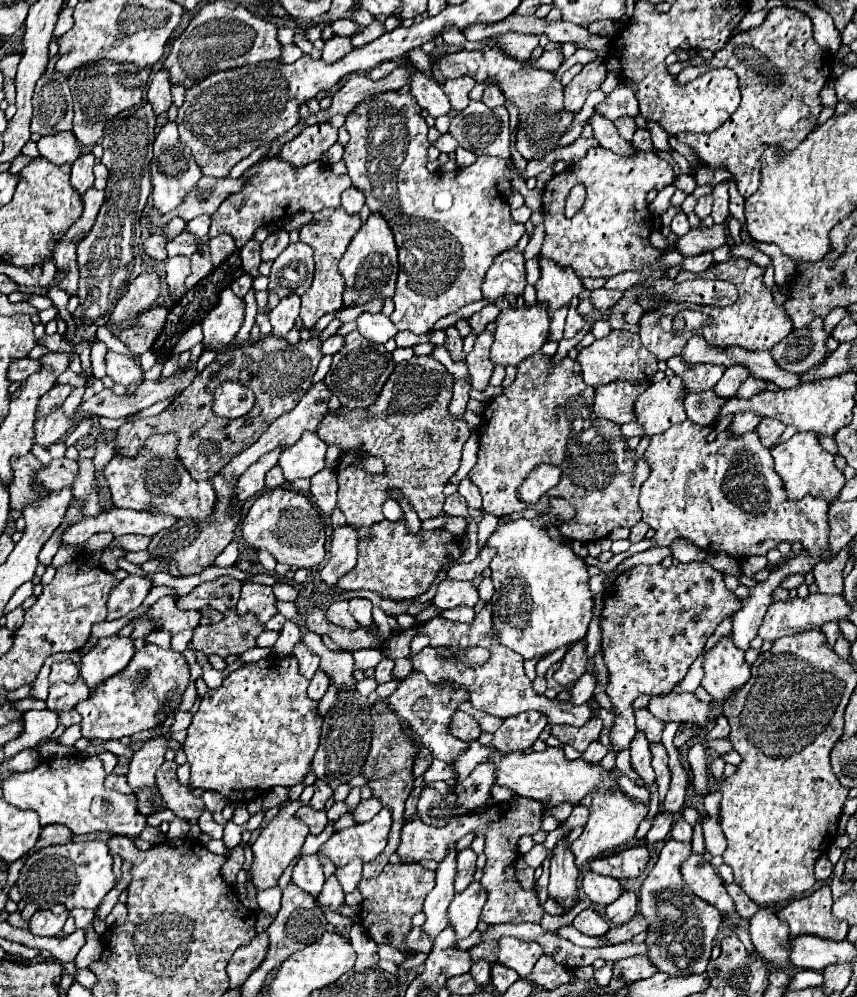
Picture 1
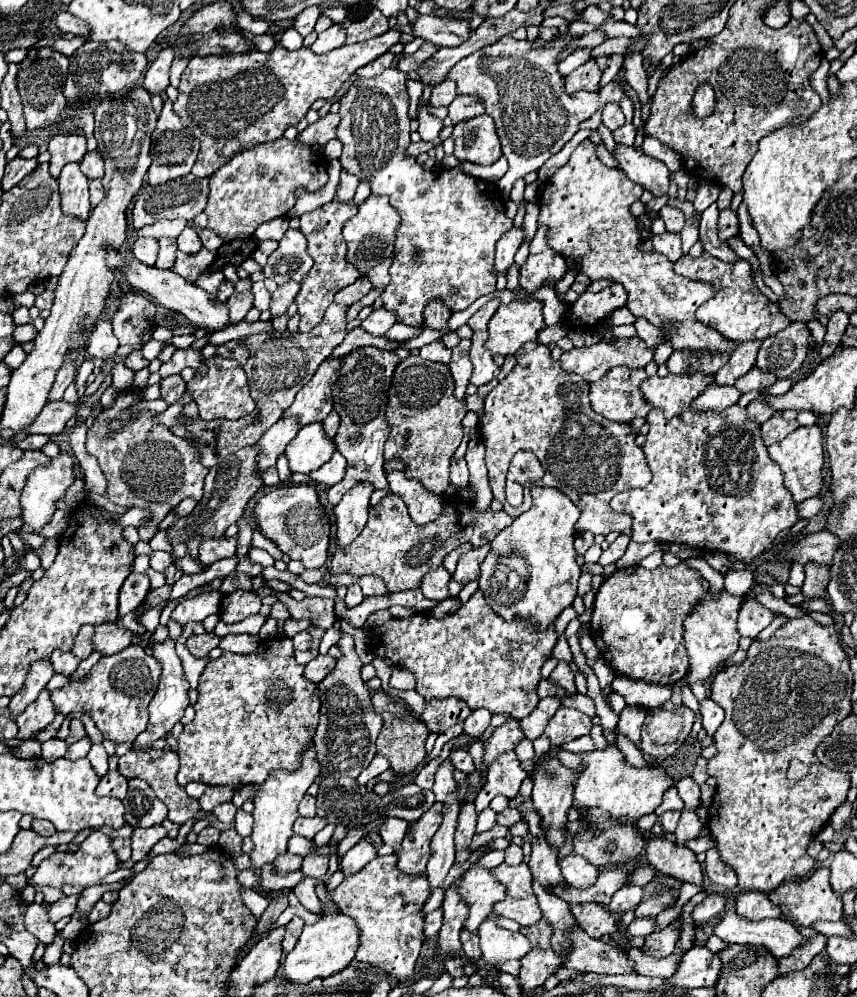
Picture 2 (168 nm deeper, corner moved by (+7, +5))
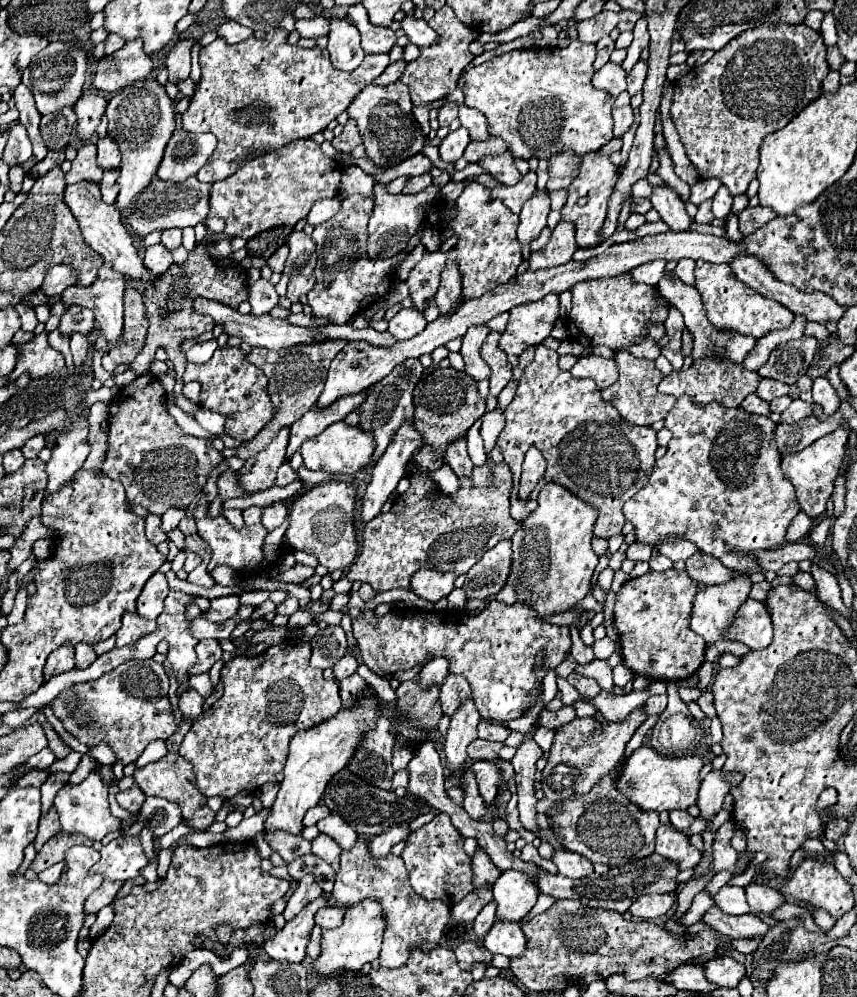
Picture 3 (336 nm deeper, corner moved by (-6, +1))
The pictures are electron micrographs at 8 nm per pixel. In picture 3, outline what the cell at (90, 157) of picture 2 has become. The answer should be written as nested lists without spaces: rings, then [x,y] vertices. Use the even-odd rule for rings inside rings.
[[[105,137],[97,141],[97,165],[101,169],[119,169],[121,163],[121,153],[117,143],[113,143],[113,139]]]

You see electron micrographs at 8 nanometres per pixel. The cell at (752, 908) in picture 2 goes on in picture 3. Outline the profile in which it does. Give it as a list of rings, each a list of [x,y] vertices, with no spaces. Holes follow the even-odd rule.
[[[749,883],[745,891],[747,891],[747,903],[753,913],[771,915],[775,909],[779,909],[785,903],[785,897],[777,889],[767,887],[767,885]]]

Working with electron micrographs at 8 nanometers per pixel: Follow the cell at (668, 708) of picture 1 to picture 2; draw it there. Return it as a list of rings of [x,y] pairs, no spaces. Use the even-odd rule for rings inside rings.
[[[624,675],[612,681],[612,689],[620,693],[628,705],[640,705],[644,709],[656,709],[670,699],[668,685],[652,685],[652,683],[628,679]]]

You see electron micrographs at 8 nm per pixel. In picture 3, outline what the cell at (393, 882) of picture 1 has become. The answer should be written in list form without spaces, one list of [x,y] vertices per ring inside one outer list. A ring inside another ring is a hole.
[[[359,839],[351,851],[341,853],[341,869],[335,877],[333,899],[347,909],[359,905],[365,899],[375,899],[383,907],[383,919],[387,927],[383,933],[379,965],[387,969],[403,967],[415,949],[427,953],[437,947],[449,921],[449,907],[443,901],[425,901],[409,887],[407,869],[401,857],[389,853],[385,859],[373,859],[369,857],[367,843],[363,839]]]

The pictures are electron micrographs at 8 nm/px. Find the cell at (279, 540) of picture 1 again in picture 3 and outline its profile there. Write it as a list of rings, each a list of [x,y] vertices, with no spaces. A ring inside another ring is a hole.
[[[331,481],[307,489],[293,501],[289,509],[289,527],[285,531],[287,543],[295,551],[315,555],[319,565],[327,567],[329,573],[349,567],[359,547],[355,541],[353,507],[355,507],[355,487],[345,481]]]

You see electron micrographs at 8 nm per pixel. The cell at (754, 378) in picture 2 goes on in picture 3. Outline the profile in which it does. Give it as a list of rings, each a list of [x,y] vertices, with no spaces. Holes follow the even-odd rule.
[[[759,379],[759,387],[755,391],[755,395],[761,397],[763,401],[771,401],[771,399],[787,395],[787,393],[789,393],[789,385],[775,381],[775,379]]]

